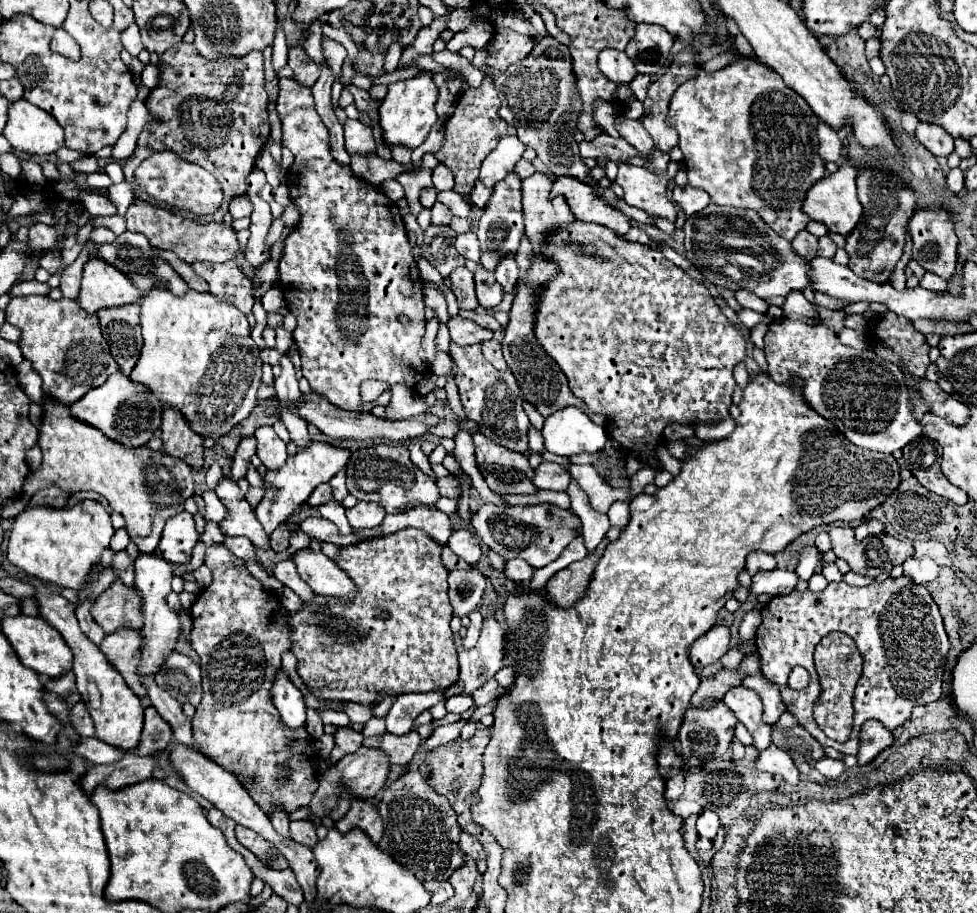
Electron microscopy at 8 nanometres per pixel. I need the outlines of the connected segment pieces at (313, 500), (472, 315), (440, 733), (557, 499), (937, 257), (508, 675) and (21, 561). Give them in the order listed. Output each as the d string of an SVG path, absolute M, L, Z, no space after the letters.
M325 482L325 484L319 484L319 486L313 490L313 496L309 496L307 504L309 504L311 508L317 508L319 504L325 504L331 496L333 496L333 490L331 490L331 486Z
M459 312L463 318L469 318L469 320L473 320L473 322L477 322L479 326L483 326L483 328L489 328L489 330L499 330L501 328L501 324L493 318L493 316L489 316L489 314L477 314L477 312Z
M461 720L461 722L455 722L455 724L445 724L445 726L435 728L433 736L423 742L423 748L429 752L429 750L433 750L433 748L437 748L437 746L441 746L445 742L451 742L451 740L459 738L459 732L461 732L463 726L465 726L465 722Z
M537 492L533 496L503 496L503 500L509 506L519 506L519 504L549 504L549 506L559 506L559 508L569 508L569 496L567 492Z
M939 206L919 208L909 220L909 234L913 238L913 260L917 260L927 272L949 280L957 268L957 236L951 214Z
M505 666L501 672L497 672L497 678L501 688L511 688L515 684L515 668L513 666Z
M85 500L79 506L73 506L69 510L53 510L53 508L25 508L13 522L9 548L7 548L7 560L17 566L19 570L27 572L29 576L35 576L39 580L45 580L49 584L61 586L61 588L73 588L83 590L91 568L101 560L101 554L105 548L109 548L111 538L115 530L109 520L109 512L93 500Z

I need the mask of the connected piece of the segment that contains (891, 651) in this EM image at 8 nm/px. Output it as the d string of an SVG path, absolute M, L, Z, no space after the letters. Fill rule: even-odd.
M907 576L887 578L883 582L875 580L863 588L853 588L845 582L831 582L823 592L793 590L787 596L771 598L769 604L761 608L761 614L763 622L755 636L761 672L767 680L779 686L787 712L793 714L821 746L831 746L843 754L857 754L859 730L865 720L877 718L893 732L911 718L911 710L917 704L931 704L941 696L949 638L929 590L925 586L917 586ZM835 630L849 634L863 656L863 674L854 690L853 732L851 740L845 744L829 740L813 720L813 704L819 692L813 652L821 638ZM795 666L803 666L811 676L809 686L803 690L793 690L787 684Z

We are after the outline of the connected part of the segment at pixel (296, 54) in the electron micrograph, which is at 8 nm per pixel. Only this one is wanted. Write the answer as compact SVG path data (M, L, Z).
M295 46L295 48L289 50L289 66L295 72L293 80L297 80L299 84L303 84L307 88L311 88L317 82L317 78L319 78L317 64L299 46Z

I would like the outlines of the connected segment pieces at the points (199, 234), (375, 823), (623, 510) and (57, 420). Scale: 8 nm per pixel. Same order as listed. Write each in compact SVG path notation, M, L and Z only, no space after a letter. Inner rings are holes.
M133 200L133 204L129 206L127 214L127 230L129 232L139 232L145 234L147 240L151 242L151 246L155 248L163 248L163 250L171 250L175 252L181 260L185 262L195 262L195 260L209 260L209 262L227 262L227 260L237 260L237 266L243 270L243 274L247 278L253 276L253 266L245 260L235 230L225 226L223 222L211 222L211 224L199 224L193 218L185 218L181 214L173 214L161 206L143 202L143 200Z
M353 800L349 812L335 822L335 828L341 834L351 832L353 828L363 830L373 844L377 844L377 840L381 840L381 818L377 816L377 810L371 802L363 802L363 800Z
M613 502L613 506L609 508L609 522L611 522L611 526L623 530L629 522L629 504L627 502Z
M51 398L43 404L39 446L43 462L39 470L30 471L23 486L23 496L31 496L51 484L67 494L81 490L99 492L113 512L119 512L125 518L125 530L141 554L153 554L157 550L165 522L183 512L185 500L195 494L195 482L187 464L169 460L169 456L161 456L161 452L147 446L121 448L119 444L105 440L97 428L73 420L73 416L69 416L69 406L57 404Z

